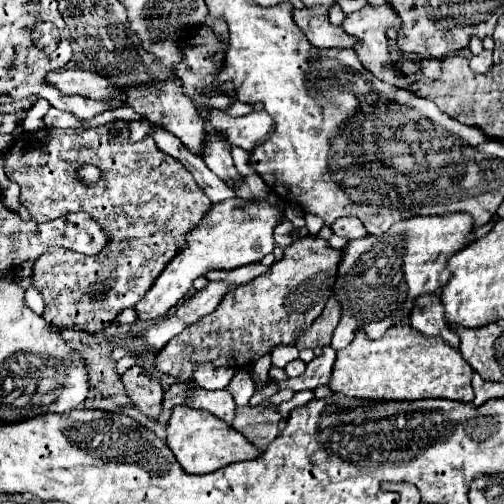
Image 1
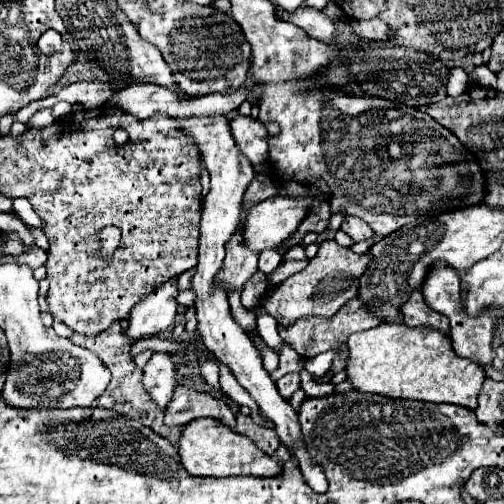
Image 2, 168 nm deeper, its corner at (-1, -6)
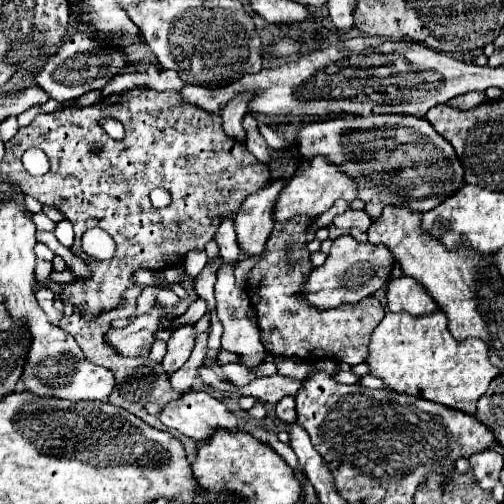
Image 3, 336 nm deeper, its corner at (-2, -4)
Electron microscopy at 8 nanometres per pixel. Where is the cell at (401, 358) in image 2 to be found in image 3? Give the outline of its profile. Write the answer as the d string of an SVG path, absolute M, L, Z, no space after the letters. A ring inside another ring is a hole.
M436 310L430 316L386 312L384 320L372 334L370 356L366 362L370 364L372 374L382 378L390 390L474 414L476 400L484 396L488 384L500 374L500 368L490 362L490 348L484 340L456 340L448 332L446 322L448 320L442 310Z

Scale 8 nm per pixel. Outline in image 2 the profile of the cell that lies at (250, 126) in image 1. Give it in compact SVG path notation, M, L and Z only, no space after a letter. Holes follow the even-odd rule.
M237 114L231 118L229 126L239 152L247 156L253 166L263 164L267 158L267 140L269 140L265 124L259 118Z

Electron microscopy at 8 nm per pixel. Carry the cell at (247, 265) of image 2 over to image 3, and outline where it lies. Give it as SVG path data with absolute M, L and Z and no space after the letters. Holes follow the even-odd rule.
M274 180L260 192L248 196L234 218L238 244L248 254L260 254L274 228L274 206L284 182Z

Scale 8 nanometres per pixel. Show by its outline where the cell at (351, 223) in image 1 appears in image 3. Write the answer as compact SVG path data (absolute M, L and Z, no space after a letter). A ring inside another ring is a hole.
M348 208L344 214L340 214L340 216L334 218L334 226L346 228L346 230L348 228L368 230L370 222L372 222L372 218L368 216L368 212L364 212L364 210L352 210L352 208Z

